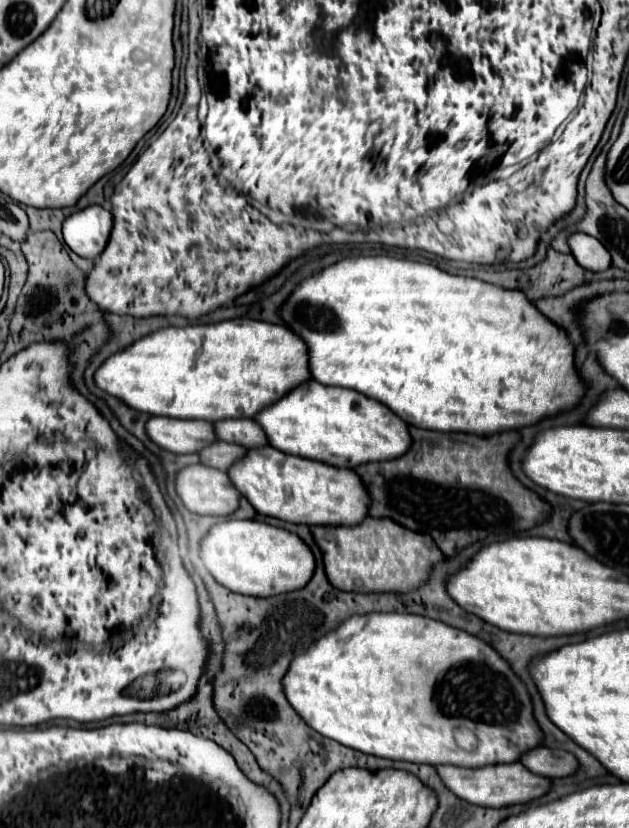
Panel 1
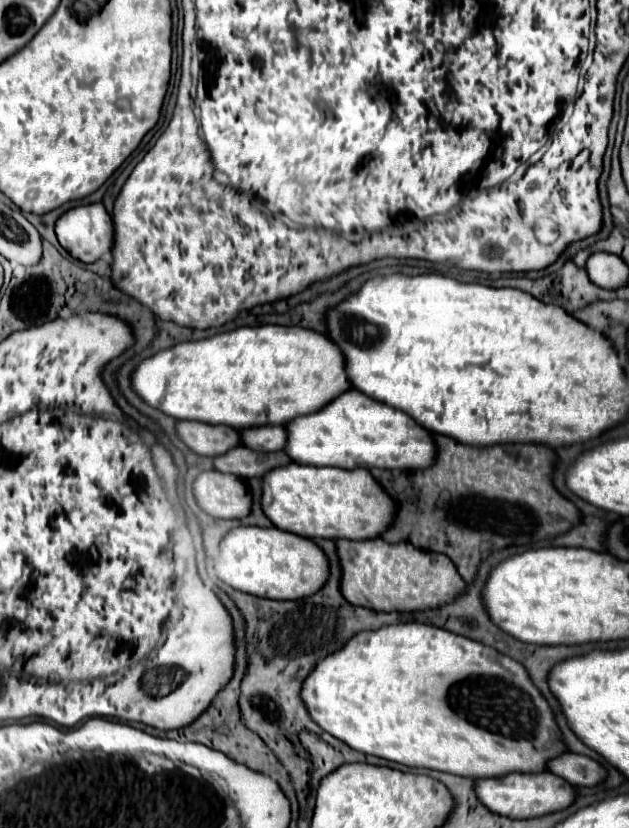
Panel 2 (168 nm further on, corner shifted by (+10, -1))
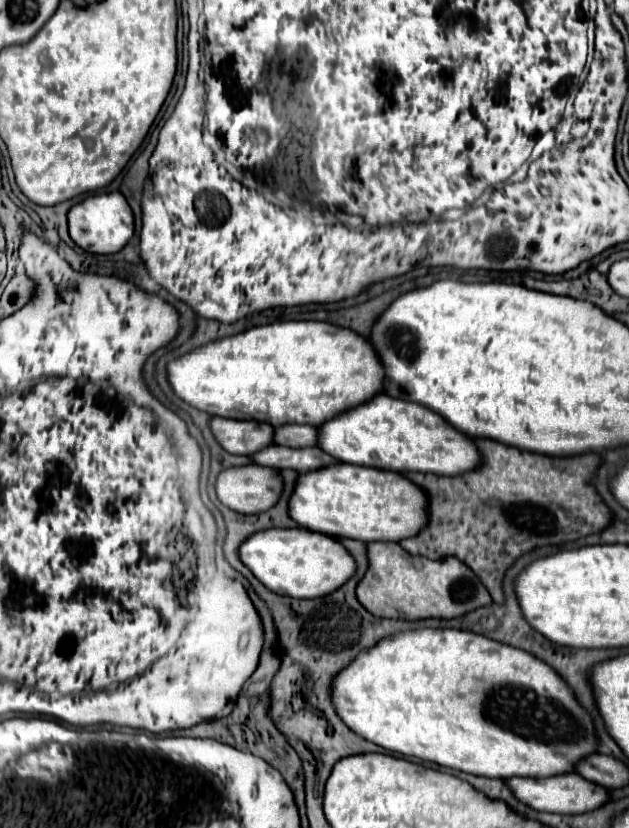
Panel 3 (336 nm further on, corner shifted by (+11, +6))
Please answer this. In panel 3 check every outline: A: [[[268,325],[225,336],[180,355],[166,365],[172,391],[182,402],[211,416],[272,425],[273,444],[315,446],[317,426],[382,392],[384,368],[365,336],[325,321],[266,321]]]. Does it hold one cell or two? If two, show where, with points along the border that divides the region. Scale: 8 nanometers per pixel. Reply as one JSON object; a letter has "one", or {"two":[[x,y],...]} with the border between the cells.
{"A":{"two":[[316,426],[304,423],[287,423],[279,424],[274,428]]}}

